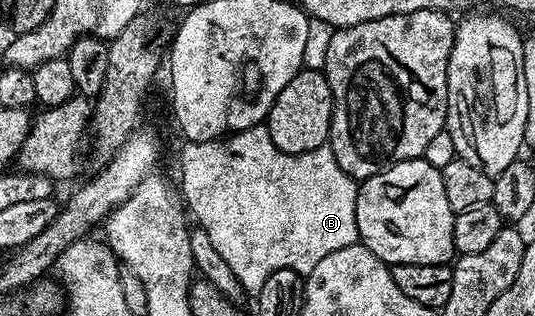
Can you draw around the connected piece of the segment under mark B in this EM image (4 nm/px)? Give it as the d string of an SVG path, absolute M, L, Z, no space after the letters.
M257 126L231 133L218 140L188 142L180 152L180 188L190 211L196 215L195 223L210 234L214 250L222 254L226 266L234 270L249 294L262 290L262 282L274 270L294 270L307 274L334 250L357 243L356 221L357 181L347 176L338 166L327 143L302 154L278 150L270 138L267 127Z

